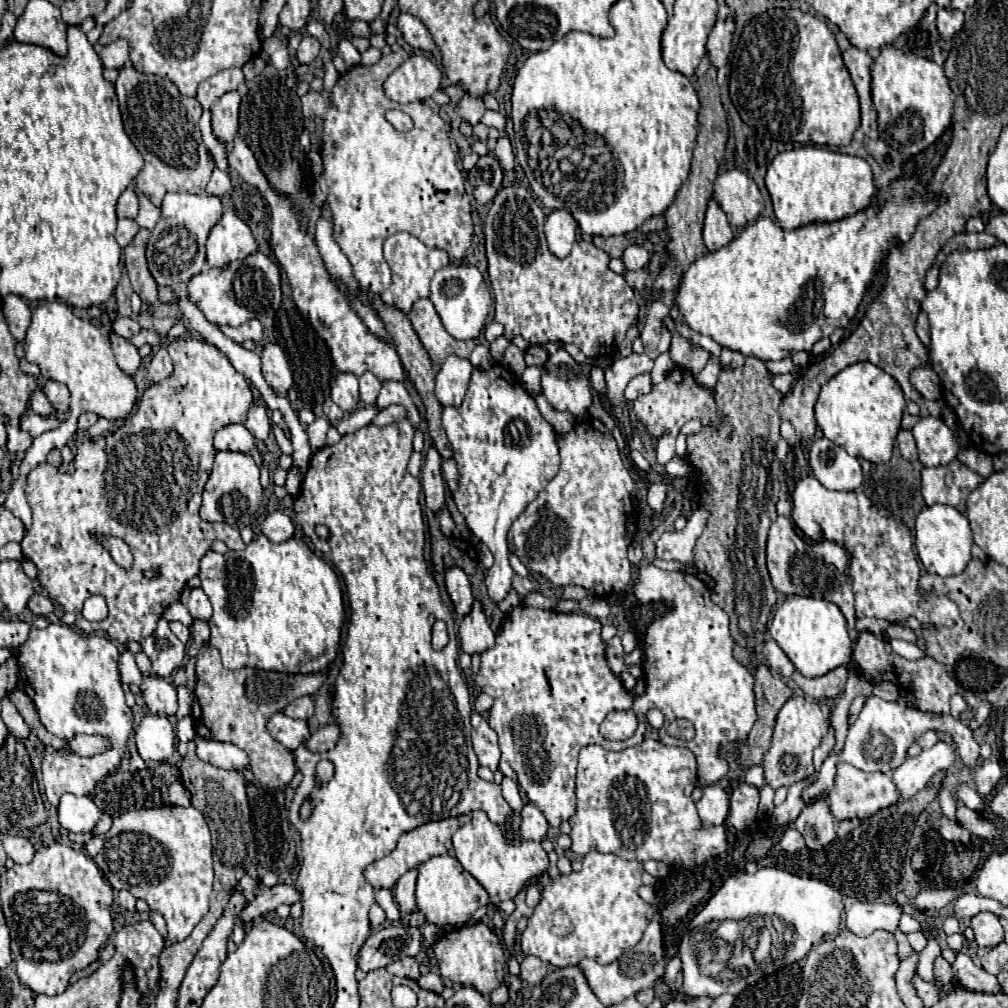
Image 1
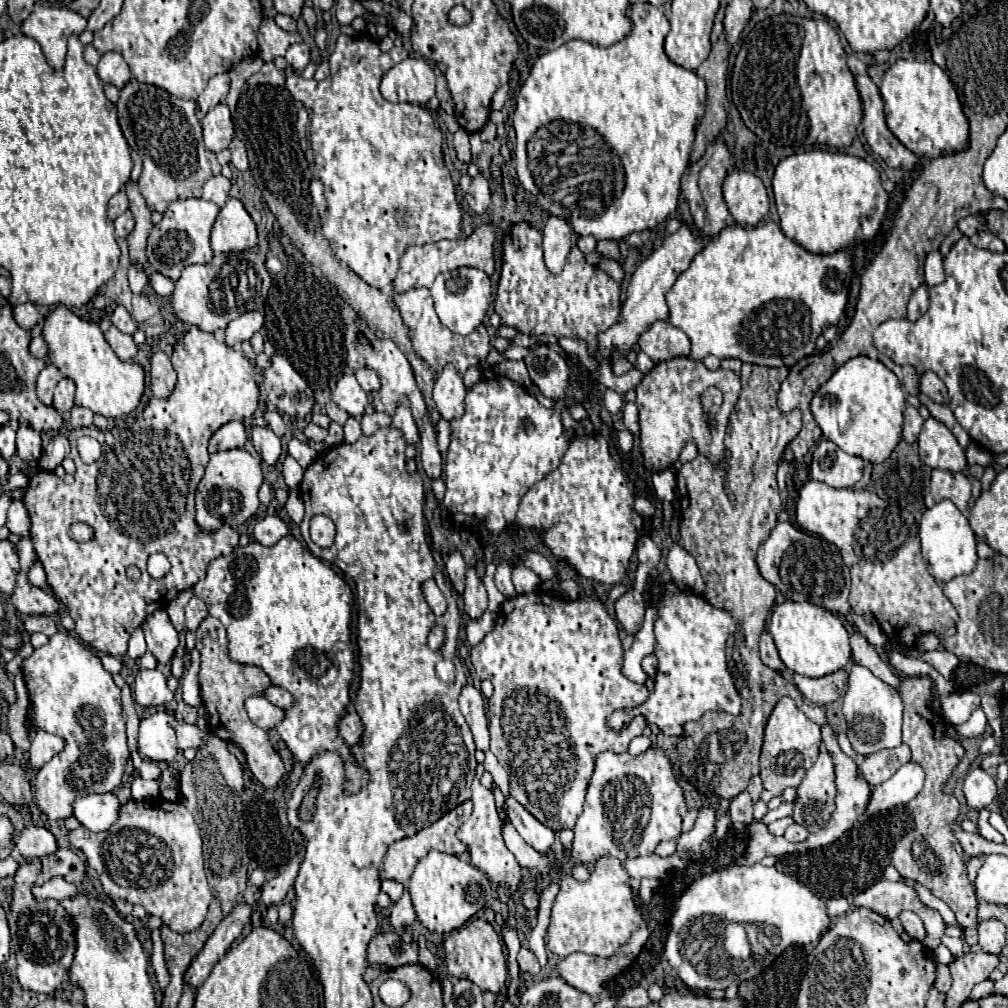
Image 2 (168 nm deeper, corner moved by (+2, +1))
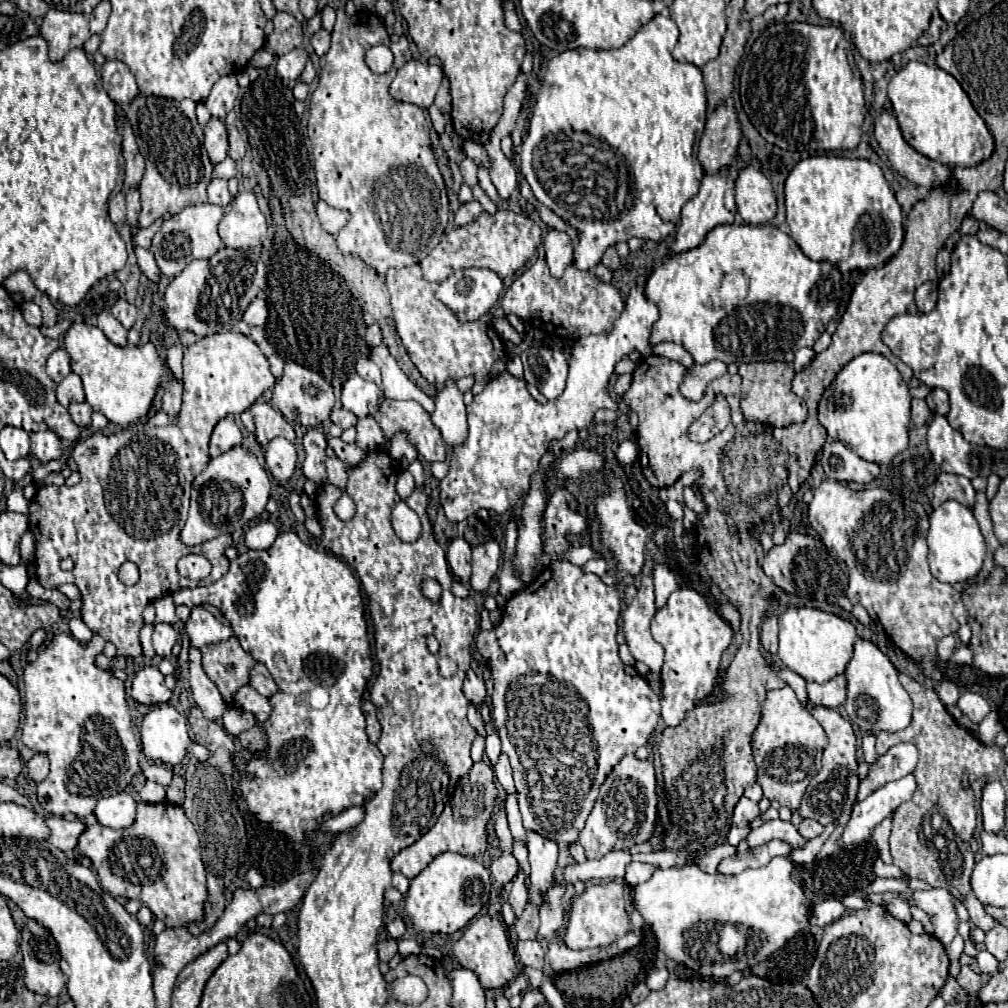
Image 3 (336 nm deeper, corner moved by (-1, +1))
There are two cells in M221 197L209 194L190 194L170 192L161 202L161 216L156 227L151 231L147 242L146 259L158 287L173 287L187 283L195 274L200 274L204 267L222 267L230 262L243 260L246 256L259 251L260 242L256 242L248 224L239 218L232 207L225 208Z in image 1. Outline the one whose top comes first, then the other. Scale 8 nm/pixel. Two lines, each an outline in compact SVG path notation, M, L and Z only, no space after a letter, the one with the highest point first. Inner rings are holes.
M170 192L161 202L161 216L147 242L146 259L158 287L187 283L206 267L205 244L224 211L221 197Z
M232 207L224 208L222 217L208 235L205 244L207 267L222 267L243 260L259 251L248 224L239 218Z

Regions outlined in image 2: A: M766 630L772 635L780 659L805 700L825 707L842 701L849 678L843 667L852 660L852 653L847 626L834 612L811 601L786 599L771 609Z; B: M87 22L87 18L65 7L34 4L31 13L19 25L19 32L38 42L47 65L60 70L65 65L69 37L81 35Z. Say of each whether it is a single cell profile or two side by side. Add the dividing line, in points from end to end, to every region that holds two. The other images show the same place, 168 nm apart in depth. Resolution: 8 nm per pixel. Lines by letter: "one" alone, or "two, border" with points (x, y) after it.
A: two, border (842, 669), (837, 668), (832, 672), (816, 677), (797, 673), (791, 675)
B: one

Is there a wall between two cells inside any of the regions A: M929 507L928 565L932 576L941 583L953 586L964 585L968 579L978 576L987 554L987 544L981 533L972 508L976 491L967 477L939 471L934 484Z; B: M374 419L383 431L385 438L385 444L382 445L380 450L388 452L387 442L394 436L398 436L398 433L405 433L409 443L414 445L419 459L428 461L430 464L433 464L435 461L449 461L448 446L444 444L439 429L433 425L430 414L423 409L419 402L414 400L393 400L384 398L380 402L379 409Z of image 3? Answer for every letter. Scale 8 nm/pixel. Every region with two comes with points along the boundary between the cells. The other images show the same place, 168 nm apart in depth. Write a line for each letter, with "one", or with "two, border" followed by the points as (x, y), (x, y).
A: two, border (971, 508), (956, 500), (949, 499), (936, 508), (931, 509)
B: one

